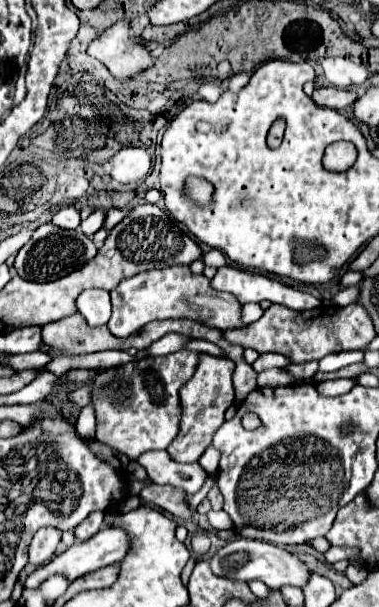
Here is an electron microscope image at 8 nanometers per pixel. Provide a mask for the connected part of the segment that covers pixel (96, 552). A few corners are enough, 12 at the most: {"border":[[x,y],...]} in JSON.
{"border":[[105,527],[35,569],[25,587],[49,575],[69,581],[119,563],[129,549],[123,529]]}

